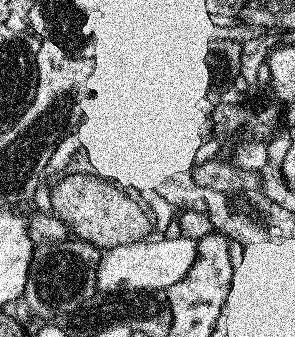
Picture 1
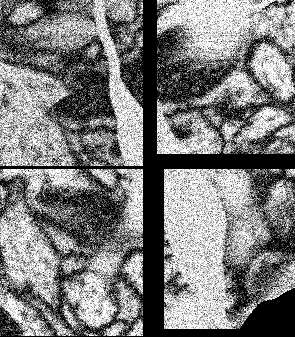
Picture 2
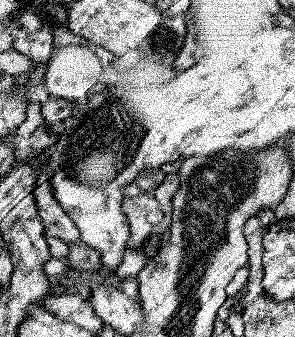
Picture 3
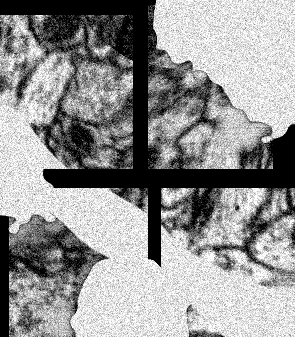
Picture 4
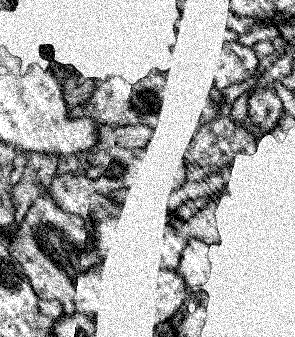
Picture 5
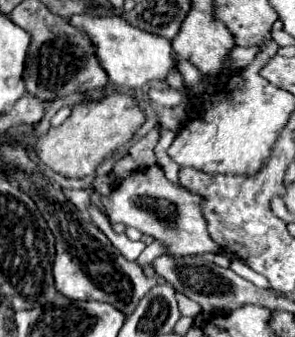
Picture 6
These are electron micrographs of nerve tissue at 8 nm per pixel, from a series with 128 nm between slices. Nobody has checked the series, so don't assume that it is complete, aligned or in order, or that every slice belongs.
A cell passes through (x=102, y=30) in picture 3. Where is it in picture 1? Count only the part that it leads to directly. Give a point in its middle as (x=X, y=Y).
(x=100, y=213)

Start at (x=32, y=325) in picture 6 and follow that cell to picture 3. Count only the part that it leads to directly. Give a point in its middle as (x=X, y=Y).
(x=112, y=306)

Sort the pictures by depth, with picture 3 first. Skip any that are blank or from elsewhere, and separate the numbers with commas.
3, 2, 5, 4, 1, 6

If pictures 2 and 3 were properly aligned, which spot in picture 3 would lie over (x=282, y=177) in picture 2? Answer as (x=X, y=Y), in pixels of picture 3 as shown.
(x=45, y=238)

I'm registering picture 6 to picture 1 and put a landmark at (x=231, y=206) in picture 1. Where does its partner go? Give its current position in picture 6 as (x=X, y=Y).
(x=225, y=140)

